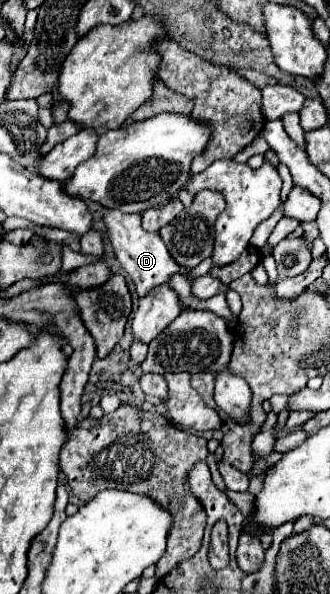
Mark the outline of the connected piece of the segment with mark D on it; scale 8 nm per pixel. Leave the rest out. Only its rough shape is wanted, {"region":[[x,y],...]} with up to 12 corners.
{"region":[[103,210],[119,264],[139,296],[179,266],[141,216]]}

